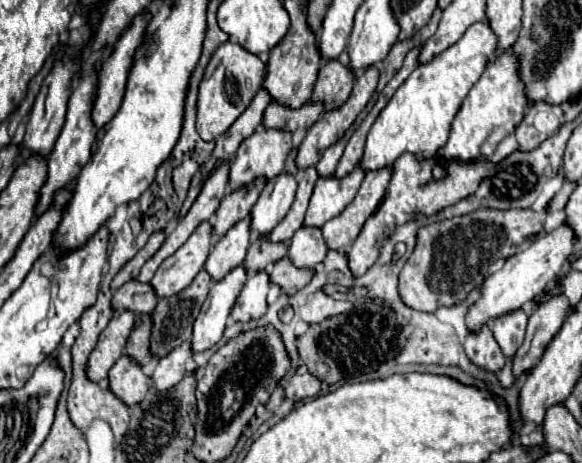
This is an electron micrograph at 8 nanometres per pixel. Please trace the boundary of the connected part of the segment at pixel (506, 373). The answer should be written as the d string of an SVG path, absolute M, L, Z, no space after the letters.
M510 356L510 358L506 360L506 364L504 364L504 368L498 372L498 380L502 382L504 388L512 386L512 382L514 382L514 376L512 376L512 362L514 362L514 358Z

